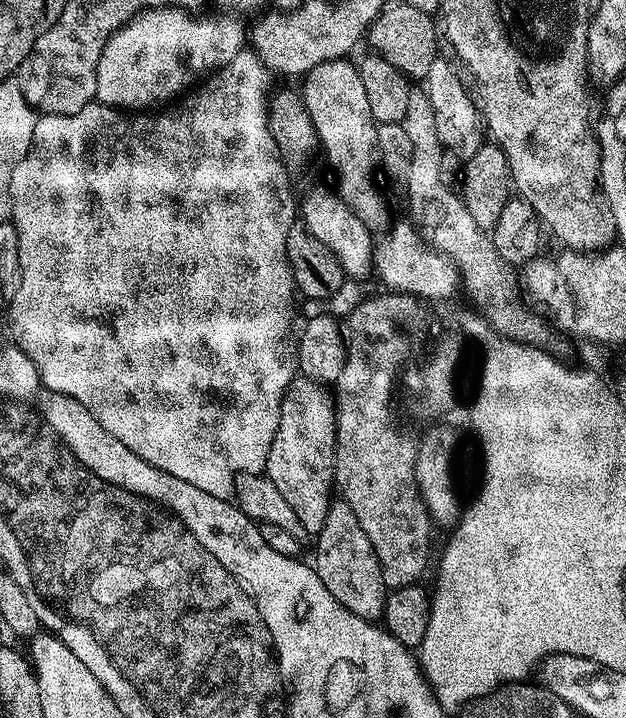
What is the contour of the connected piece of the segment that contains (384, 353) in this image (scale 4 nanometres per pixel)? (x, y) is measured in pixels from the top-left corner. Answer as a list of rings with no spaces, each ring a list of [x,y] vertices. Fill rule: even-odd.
[[[378,294],[367,298],[353,310],[348,316],[348,324],[346,320],[346,366],[342,366],[342,374],[338,374],[334,385],[334,403],[336,406],[336,478],[335,487],[338,489],[339,495],[348,501],[350,510],[354,510],[354,514],[358,518],[362,530],[366,530],[366,538],[370,538],[370,542],[374,546],[374,554],[380,563],[382,570],[382,578],[384,579],[385,589],[405,588],[411,584],[417,583],[421,578],[420,575],[428,568],[428,551],[432,548],[432,530],[434,523],[428,514],[427,506],[424,505],[423,498],[420,496],[419,486],[416,484],[415,470],[418,457],[418,446],[416,448],[416,440],[408,432],[403,432],[398,425],[392,424],[392,391],[396,388],[396,376],[400,376],[402,369],[394,364],[394,362],[403,362],[407,365],[413,357],[417,355],[414,350],[414,342],[422,342],[422,332],[428,332],[424,328],[424,316],[422,310],[416,306],[415,296],[407,294],[390,294],[390,306],[398,312],[390,314],[388,318],[378,316],[376,308],[378,308]]]

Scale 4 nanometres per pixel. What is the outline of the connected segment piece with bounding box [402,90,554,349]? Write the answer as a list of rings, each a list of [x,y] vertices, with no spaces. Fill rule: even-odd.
[[[424,90],[410,91],[410,102],[406,106],[406,114],[403,118],[403,126],[407,137],[410,138],[413,157],[410,158],[409,180],[406,185],[408,192],[408,212],[411,223],[415,224],[420,235],[432,245],[436,251],[442,253],[451,264],[460,272],[463,289],[477,304],[475,307],[483,312],[493,332],[503,336],[505,340],[517,340],[520,344],[532,344],[535,348],[547,349],[552,340],[554,328],[543,315],[535,316],[534,313],[524,308],[525,301],[516,298],[518,296],[518,272],[513,265],[508,264],[498,254],[498,250],[492,244],[492,237],[478,222],[474,222],[470,212],[466,210],[463,199],[456,196],[448,189],[446,173],[443,168],[444,155],[446,153],[444,141],[441,140],[439,128],[435,125],[434,109],[430,98]]]

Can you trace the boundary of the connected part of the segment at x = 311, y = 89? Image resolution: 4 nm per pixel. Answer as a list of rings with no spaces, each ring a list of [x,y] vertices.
[[[351,59],[331,60],[314,66],[302,77],[302,99],[314,122],[314,130],[320,139],[322,156],[332,163],[336,180],[340,183],[338,195],[358,214],[358,219],[374,234],[383,234],[393,223],[388,213],[384,192],[380,189],[381,161],[378,144],[378,125],[370,114],[370,101],[366,98],[366,86],[362,86],[362,74]]]

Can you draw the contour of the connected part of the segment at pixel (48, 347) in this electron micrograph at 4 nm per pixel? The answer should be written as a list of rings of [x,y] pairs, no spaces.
[[[245,50],[239,52],[234,58],[234,62],[230,62],[219,72],[214,72],[207,77],[195,89],[195,92],[197,91],[196,96],[189,95],[187,98],[181,99],[175,106],[169,107],[167,110],[157,111],[155,114],[129,114],[119,108],[110,108],[106,104],[93,102],[87,104],[82,110],[78,110],[78,114],[41,115],[34,126],[32,148],[26,154],[26,158],[22,158],[22,162],[14,170],[8,191],[10,223],[18,230],[18,262],[22,266],[22,278],[10,301],[12,309],[8,312],[8,320],[12,323],[12,328],[10,327],[11,339],[24,352],[26,358],[30,358],[30,362],[34,362],[34,366],[46,387],[58,394],[66,394],[82,406],[86,406],[86,410],[90,410],[90,414],[99,422],[102,430],[106,430],[106,434],[118,438],[118,442],[122,442],[122,446],[126,446],[126,450],[138,454],[138,458],[142,458],[142,462],[150,462],[150,466],[154,466],[174,478],[182,478],[182,482],[190,482],[190,486],[194,486],[197,492],[210,494],[213,500],[231,501],[236,491],[236,480],[239,476],[260,474],[267,469],[270,446],[278,434],[280,407],[285,394],[288,393],[288,389],[292,387],[298,376],[298,324],[296,328],[298,289],[286,254],[286,238],[290,234],[290,226],[297,223],[298,204],[295,199],[292,201],[292,192],[288,189],[289,169],[286,167],[284,159],[280,157],[280,150],[268,125],[268,97],[274,88],[272,80],[274,81],[273,73],[269,72],[255,51]]]

